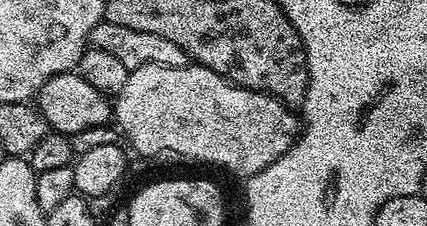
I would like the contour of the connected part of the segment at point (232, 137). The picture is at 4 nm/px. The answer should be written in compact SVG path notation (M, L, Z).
M146 64L130 70L122 92L114 95L115 125L138 153L165 150L196 162L213 162L243 176L262 172L292 147L298 137L298 118L288 110L279 98L236 86L199 64L178 68Z

